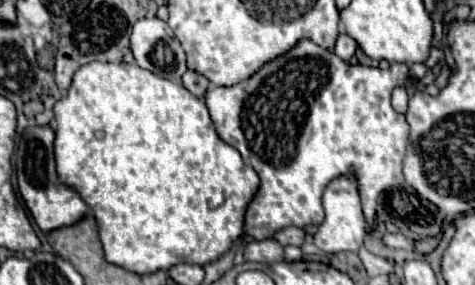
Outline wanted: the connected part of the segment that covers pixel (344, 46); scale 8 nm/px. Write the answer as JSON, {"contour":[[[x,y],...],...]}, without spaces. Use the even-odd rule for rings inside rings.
{"contour":[[[341,32],[339,38],[337,38],[337,44],[335,44],[335,50],[333,50],[333,52],[335,52],[341,60],[349,62],[349,60],[355,56],[355,50],[357,50],[357,42],[353,42],[353,38],[349,38],[345,32]]]}

